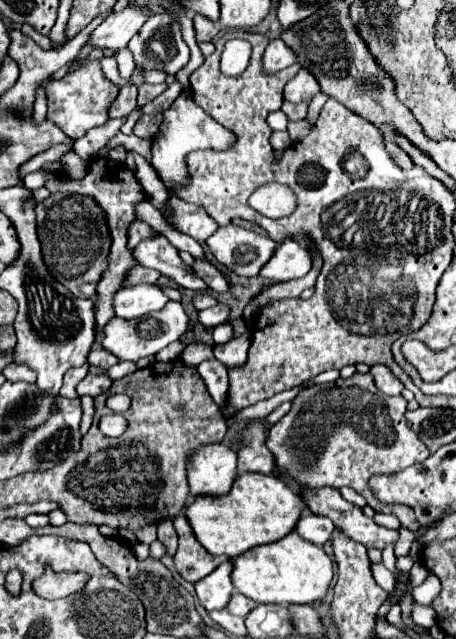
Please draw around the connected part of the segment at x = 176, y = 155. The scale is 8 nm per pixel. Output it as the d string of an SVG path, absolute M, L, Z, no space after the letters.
M183 91L175 103L163 111L163 125L159 129L159 137L155 137L151 147L151 165L161 177L163 185L169 189L171 195L175 195L179 189L185 189L190 179L185 157L195 149L229 149L235 143L235 135L231 135L227 129L223 129L219 123L213 121L199 105L195 105L191 91Z

